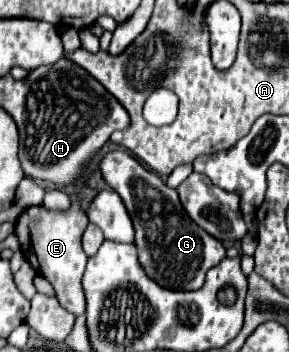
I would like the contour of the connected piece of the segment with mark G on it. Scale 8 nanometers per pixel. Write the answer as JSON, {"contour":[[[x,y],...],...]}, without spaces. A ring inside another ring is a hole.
{"contour":[[[126,150],[106,154],[100,170],[106,184],[120,194],[132,218],[138,260],[150,280],[168,290],[198,290],[206,280],[206,272],[226,256],[222,242],[192,222],[178,200],[178,192],[168,188],[158,174],[146,170]]]}

